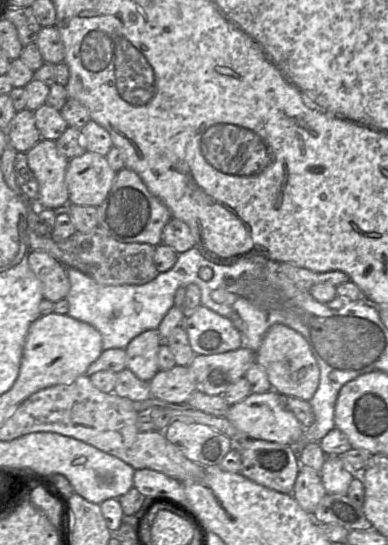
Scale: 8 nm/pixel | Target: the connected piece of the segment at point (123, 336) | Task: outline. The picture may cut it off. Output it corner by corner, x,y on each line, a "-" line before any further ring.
193,247
178,254
171,269
159,273
144,285
101,285
75,268
66,268
70,282
65,297
69,303
67,315
95,327
102,335
103,350
125,349
133,338
144,331
158,329
168,310
174,306
174,295
178,288
185,288
192,283
198,285
198,281
202,281
199,270
209,266
206,261
202,261
203,258
199,249

